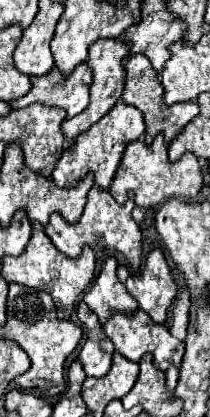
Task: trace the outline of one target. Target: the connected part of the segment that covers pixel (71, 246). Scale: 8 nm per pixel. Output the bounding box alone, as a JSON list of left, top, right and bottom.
[45,185,141,271]

